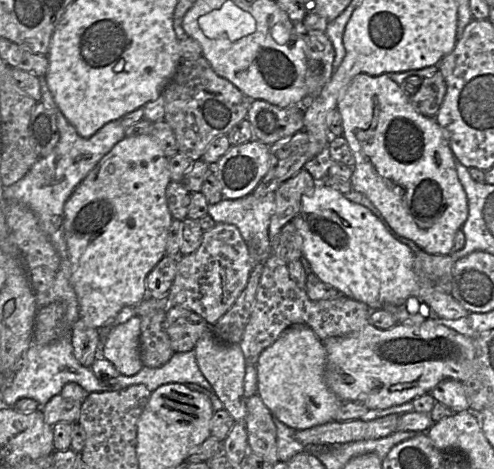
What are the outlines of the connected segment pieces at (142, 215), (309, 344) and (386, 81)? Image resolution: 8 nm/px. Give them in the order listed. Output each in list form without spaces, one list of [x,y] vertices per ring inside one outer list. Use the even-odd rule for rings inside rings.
[[[147,134],[125,136],[98,162],[66,201],[64,205],[64,234],[72,268],[71,283],[79,304],[80,320],[86,326],[98,329],[111,325],[124,307],[134,307],[144,299],[144,295],[146,297],[146,278],[160,260],[166,256],[168,231],[173,221],[166,198],[166,189],[170,182],[169,158],[165,156],[155,139]]]
[[[304,324],[287,328],[260,354],[255,365],[257,393],[273,417],[296,431],[335,421],[335,415],[343,402],[325,382],[326,362],[325,346],[314,331]]]
[[[388,74],[355,76],[342,94],[337,110],[343,121],[343,136],[355,156],[353,189],[373,203],[397,235],[413,241],[428,254],[451,254],[455,235],[468,217],[468,200],[458,178],[456,158],[448,137],[436,118],[417,112],[403,89]]]

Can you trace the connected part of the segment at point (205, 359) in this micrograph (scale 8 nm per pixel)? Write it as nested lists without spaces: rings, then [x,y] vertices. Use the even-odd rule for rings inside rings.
[[[209,327],[209,330],[206,330],[199,338],[194,351],[200,371],[223,403],[224,409],[232,416],[235,422],[244,422],[247,411],[247,398],[244,396],[246,362],[240,344],[220,342],[213,334],[212,327]]]

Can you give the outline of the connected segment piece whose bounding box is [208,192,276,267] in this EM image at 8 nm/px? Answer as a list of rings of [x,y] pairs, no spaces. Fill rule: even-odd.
[[[274,192],[267,194],[263,198],[256,198],[251,193],[243,198],[239,198],[236,200],[223,199],[217,204],[213,204],[213,205],[209,204],[208,215],[212,217],[212,219],[215,221],[216,224],[226,223],[226,224],[234,225],[238,228],[238,230],[241,233],[242,238],[244,239],[248,247],[250,256],[253,259],[253,267],[254,267],[254,262],[265,264],[267,259],[272,255],[271,242],[269,239],[269,226],[270,226],[271,217],[275,211],[275,204],[276,204],[276,198],[275,198]]]

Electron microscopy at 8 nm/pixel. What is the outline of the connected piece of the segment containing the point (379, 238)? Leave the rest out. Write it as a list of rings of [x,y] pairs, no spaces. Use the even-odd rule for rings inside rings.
[[[315,184],[313,193],[303,197],[299,213],[291,220],[302,238],[302,254],[310,263],[312,272],[324,283],[345,296],[366,303],[372,310],[385,306],[400,306],[407,298],[415,297],[429,305],[441,319],[459,319],[469,312],[450,294],[436,287],[415,268],[413,251],[397,240],[366,207],[351,202],[335,189]]]

